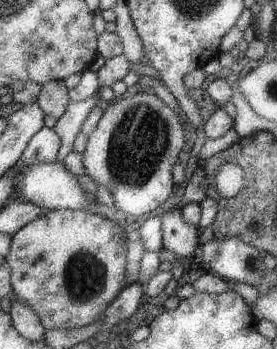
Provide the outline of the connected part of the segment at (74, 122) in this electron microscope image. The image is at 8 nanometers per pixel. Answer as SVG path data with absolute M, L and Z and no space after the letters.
M96 93L78 102L70 100L67 102L64 112L60 115L60 118L56 119L56 123L53 126L54 132L61 140L56 160L61 161L72 151L72 141L79 132L82 121L88 116L94 105L99 104L99 102L100 98L97 98Z

